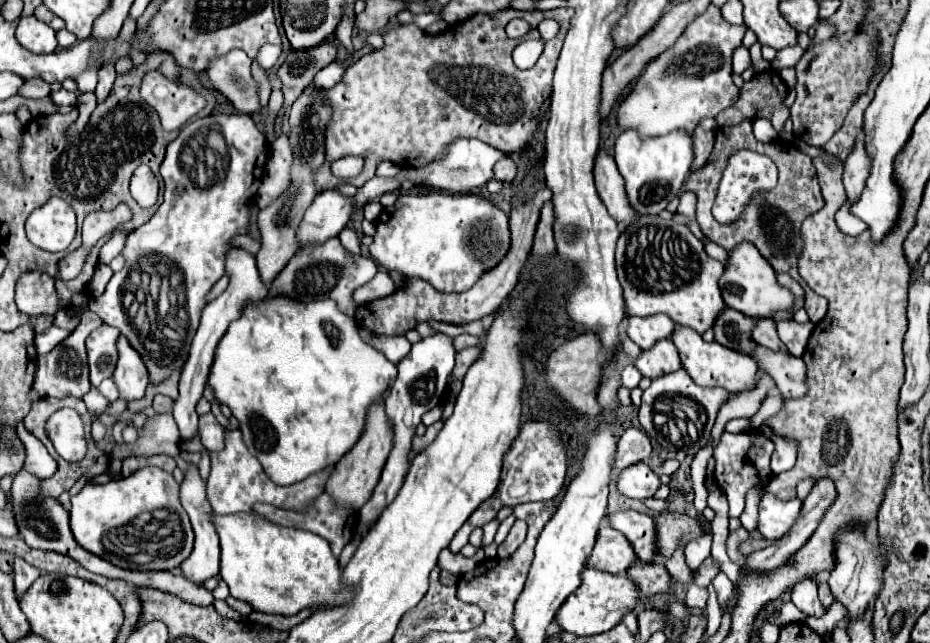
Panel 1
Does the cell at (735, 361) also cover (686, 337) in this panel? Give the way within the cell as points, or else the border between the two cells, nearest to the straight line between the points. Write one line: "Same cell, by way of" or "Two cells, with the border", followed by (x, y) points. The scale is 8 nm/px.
Same cell, by way of (704, 364)

